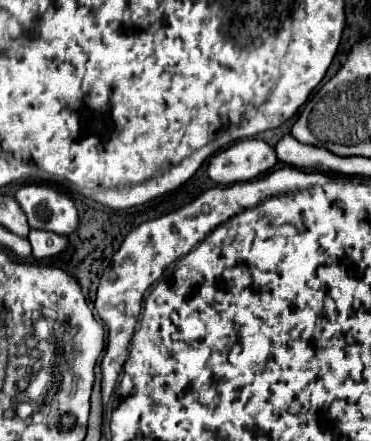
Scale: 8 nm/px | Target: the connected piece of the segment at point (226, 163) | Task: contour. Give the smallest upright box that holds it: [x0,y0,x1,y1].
[207,138,277,184]

